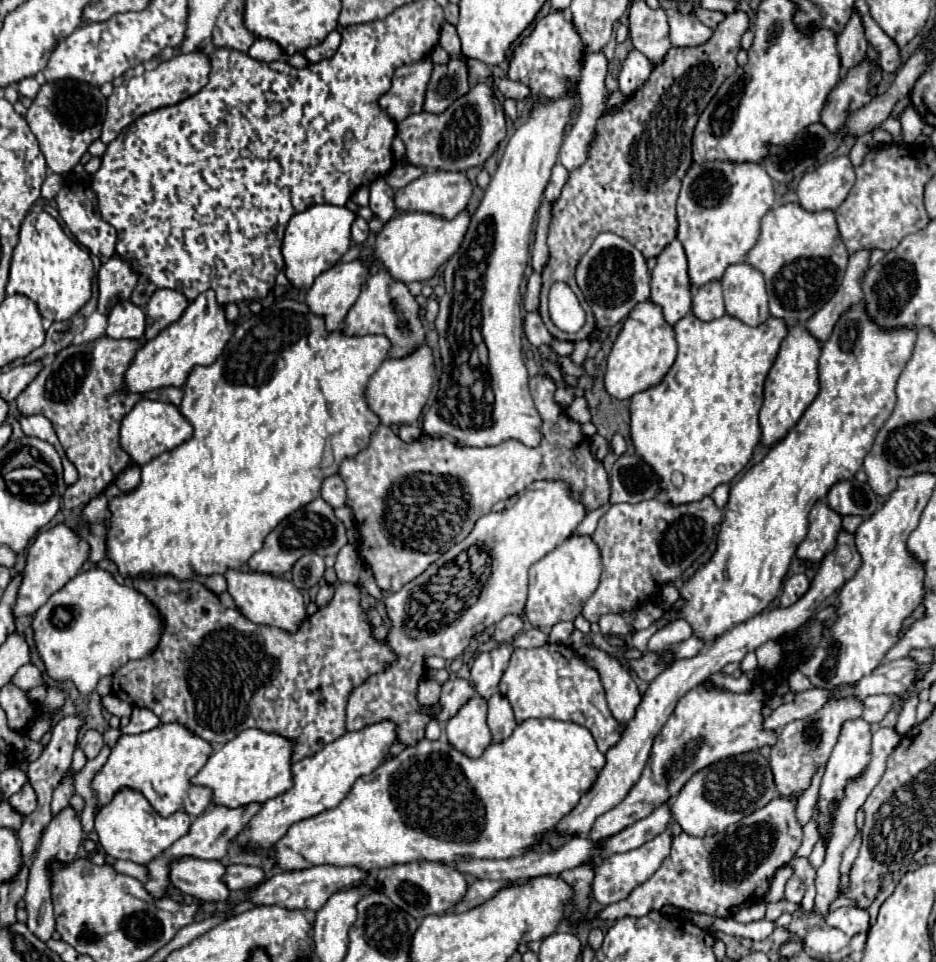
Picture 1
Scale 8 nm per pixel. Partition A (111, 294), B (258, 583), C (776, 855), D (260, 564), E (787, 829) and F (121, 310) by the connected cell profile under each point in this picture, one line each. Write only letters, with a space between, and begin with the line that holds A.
A
B
C E
D
F

